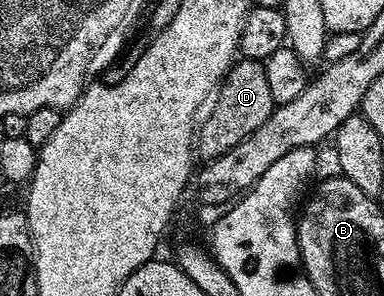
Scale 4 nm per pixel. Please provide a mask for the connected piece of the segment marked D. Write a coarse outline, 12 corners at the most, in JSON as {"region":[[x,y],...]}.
{"region":[[260,61],[221,80],[195,134],[195,154],[223,156],[275,108]]}

